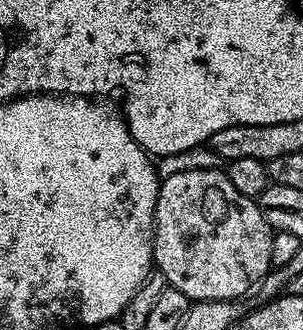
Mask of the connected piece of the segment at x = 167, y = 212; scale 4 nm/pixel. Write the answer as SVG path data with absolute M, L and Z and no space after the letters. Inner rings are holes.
M224 169L175 172L175 176L160 179L153 225L153 261L156 269L165 277L168 285L179 288L179 292L183 292L183 296L187 296L193 302L210 302L211 300L231 302L244 299L246 297L244 294L252 286L254 289L271 269L271 240L275 231L267 224L260 205L254 199L243 196L243 192L238 192L235 184L231 184L228 173Z

